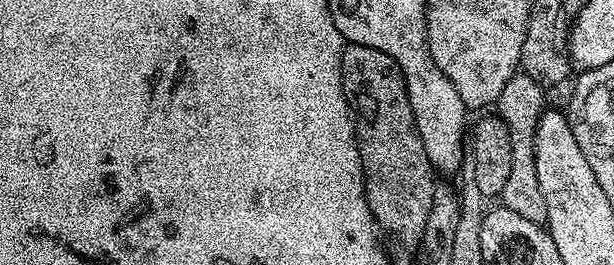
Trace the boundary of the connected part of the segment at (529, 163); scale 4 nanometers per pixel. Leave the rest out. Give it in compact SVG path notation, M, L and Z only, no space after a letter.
M517 72L507 79L507 87L499 95L495 106L496 116L507 123L507 131L511 135L511 175L499 198L504 208L515 211L515 215L523 215L523 219L531 219L531 223L544 226L547 222L547 199L543 199L543 187L539 187L539 174L535 171L535 135L537 124L547 108L546 90L535 79L522 72Z

